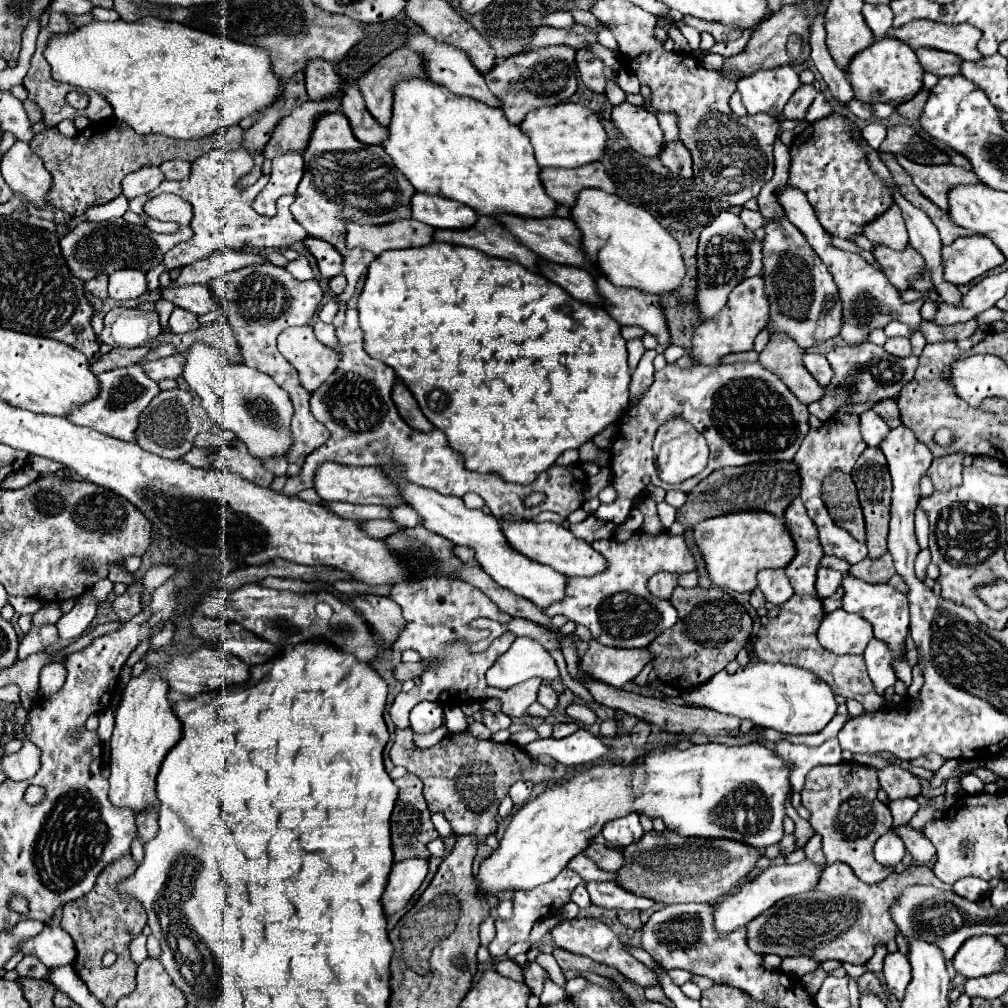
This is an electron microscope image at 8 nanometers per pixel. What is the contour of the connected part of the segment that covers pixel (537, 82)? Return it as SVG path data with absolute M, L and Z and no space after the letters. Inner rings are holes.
M548 46L532 52L514 54L506 60L494 64L492 70L484 74L484 80L492 94L500 98L500 110L512 124L520 124L532 108L554 106L566 102L576 92L576 72L574 72L576 50L568 46Z

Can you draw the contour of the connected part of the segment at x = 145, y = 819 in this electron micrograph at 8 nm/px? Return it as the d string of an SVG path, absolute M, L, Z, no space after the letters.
M154 808L154 810L148 810L148 812L136 814L136 828L138 828L140 840L144 844L150 842L158 834L158 810Z

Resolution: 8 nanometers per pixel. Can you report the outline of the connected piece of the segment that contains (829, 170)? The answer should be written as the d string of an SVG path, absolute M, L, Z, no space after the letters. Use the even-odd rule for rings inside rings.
M834 112L828 118L822 118L814 124L810 124L806 130L802 130L792 146L790 146L790 178L788 182L796 188L800 188L806 196L808 202L812 204L820 224L824 226L826 232L832 232L838 238L854 238L856 234L862 232L862 226L870 220L874 220L876 216L880 216L884 210L890 208L892 204L892 192L882 184L882 180L870 170L864 152L860 150L860 146L850 138L850 130L848 130L850 122L842 118L840 112Z

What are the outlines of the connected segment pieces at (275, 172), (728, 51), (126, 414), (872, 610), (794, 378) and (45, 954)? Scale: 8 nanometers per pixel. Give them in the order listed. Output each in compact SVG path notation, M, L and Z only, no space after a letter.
M284 154L272 162L270 182L256 196L254 208L276 208L276 200L284 194L294 194L296 186L304 174L302 154Z
M754 28L744 30L742 36L740 36L738 40L734 40L734 42L728 42L728 44L714 44L714 46L710 48L710 52L722 54L722 56L736 56L736 54L740 54L740 52L746 48L746 44L748 44L752 32L754 32Z
M140 364L128 366L128 368L116 368L110 372L102 372L96 376L100 382L98 398L92 398L90 402L84 402L80 406L74 406L70 414L66 416L72 424L88 424L88 428L94 428L98 432L104 432L118 440L134 440L134 430L138 426L138 414L148 406L148 402L160 392L158 384L152 382Z
M844 574L842 578L842 588L844 588L844 596L842 596L842 608L846 612L854 612L860 614L864 620L868 620L874 628L874 636L888 642L890 650L892 650L892 660L898 656L898 652L904 648L904 640L908 634L908 622L910 622L910 614L908 614L908 598L904 592L896 590L890 584L868 584L852 574Z
M778 334L774 336L768 346L760 352L758 362L770 370L776 372L778 378L800 398L800 402L810 404L822 398L820 384L810 376L810 372L802 364L804 350L792 342L788 336Z
M56 924L46 926L36 938L30 938L20 945L23 954L32 954L42 960L48 968L58 968L72 964L76 958L76 948L70 934Z

